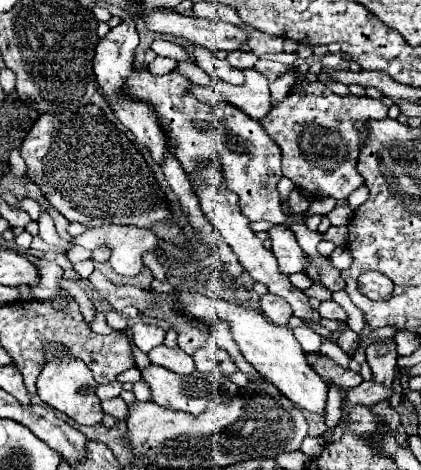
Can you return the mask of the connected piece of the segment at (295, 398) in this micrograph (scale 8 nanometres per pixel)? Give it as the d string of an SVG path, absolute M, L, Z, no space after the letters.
M186 292L186 294L178 294L180 300L180 310L184 314L190 314L202 322L214 322L218 318L230 322L232 326L232 336L236 340L236 344L240 346L242 356L266 378L270 380L274 386L278 386L278 390L292 400L294 404L302 406L304 410L310 410L314 414L322 414L326 410L326 398L328 398L328 384L314 372L314 368L306 362L306 356L298 344L298 340L294 338L292 330L286 326L276 324L268 324L268 320L256 312L256 310L248 310L244 306L238 304L230 304L226 300L210 300L206 294L198 294L198 292Z

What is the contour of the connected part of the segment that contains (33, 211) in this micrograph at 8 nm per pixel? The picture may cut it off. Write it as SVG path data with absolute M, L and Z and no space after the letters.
M26 197L19 203L19 207L20 209L28 212L32 221L39 221L40 206L36 201Z

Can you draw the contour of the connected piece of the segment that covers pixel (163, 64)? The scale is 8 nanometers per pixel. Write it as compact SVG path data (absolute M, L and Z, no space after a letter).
M156 56L156 60L152 60L152 62L148 64L148 70L150 70L154 76L160 76L160 74L166 74L166 72L174 70L176 64L178 64L178 62L172 60L172 58L160 58L160 56Z

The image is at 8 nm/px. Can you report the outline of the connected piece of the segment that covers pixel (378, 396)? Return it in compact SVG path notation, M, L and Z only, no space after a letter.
M362 382L360 386L348 390L348 400L344 402L342 418L346 418L346 406L356 406L356 404L372 406L382 400L390 400L392 394L394 394L394 386L384 386L378 382Z

